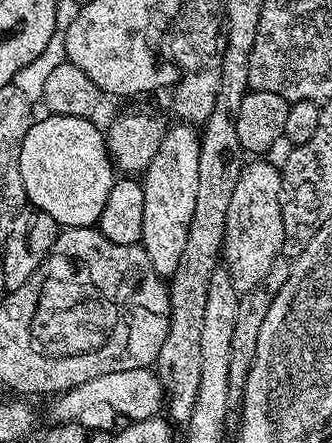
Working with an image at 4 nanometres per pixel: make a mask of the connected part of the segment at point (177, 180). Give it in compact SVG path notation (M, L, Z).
M174 123L166 130L164 139L152 155L148 167L141 174L144 191L144 231L141 247L148 255L154 272L163 279L168 279L176 271L176 263L180 263L180 255L184 251L184 243L188 243L188 227L192 223L192 210L196 207L196 187L200 184L200 133L193 124Z

